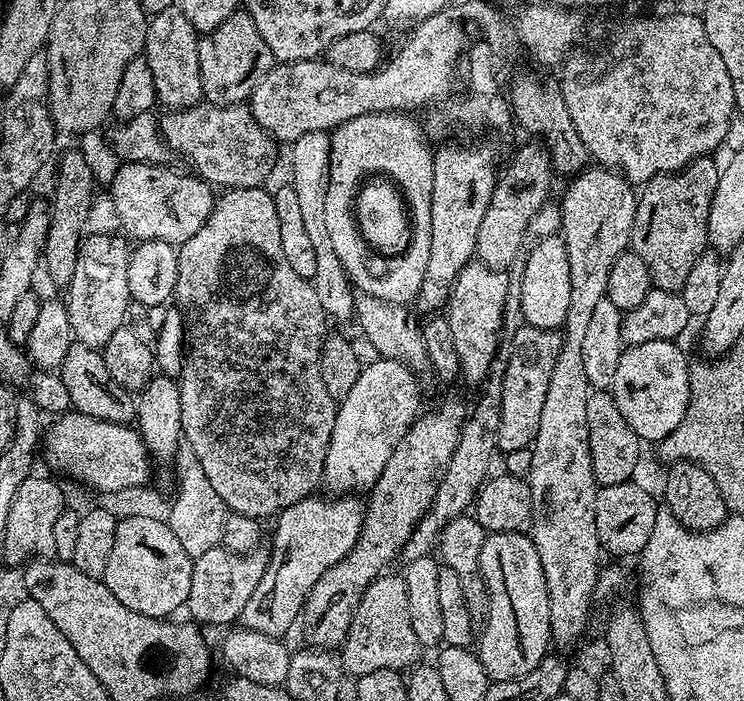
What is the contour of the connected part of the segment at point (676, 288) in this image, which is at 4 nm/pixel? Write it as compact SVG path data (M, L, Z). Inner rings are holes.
M700 156L685 168L656 176L639 189L630 248L646 262L653 288L680 293L694 262L709 247L710 206L721 170L714 161L712 156Z

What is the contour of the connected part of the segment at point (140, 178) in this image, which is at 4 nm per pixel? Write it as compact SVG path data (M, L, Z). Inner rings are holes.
M124 162L119 167L112 180L112 204L124 223L123 231L133 241L161 240L179 246L206 226L218 201L212 197L214 188L208 181L195 174L183 176L172 166Z

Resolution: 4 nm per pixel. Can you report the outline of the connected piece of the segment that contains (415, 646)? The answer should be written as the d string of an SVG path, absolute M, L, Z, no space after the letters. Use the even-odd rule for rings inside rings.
M383 574L365 590L338 655L345 673L352 678L374 670L408 670L421 659L422 649L414 626L410 626L410 602L403 575Z

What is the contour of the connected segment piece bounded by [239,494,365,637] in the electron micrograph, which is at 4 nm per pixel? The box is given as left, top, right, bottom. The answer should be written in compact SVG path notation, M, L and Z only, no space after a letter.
M313 494L308 497L307 500L300 500L294 506L290 506L286 510L282 510L279 516L275 517L274 524L276 524L276 533L273 534L272 548L270 547L270 559L268 561L268 569L266 574L262 574L262 582L258 582L258 587L254 589L254 594L250 594L250 602L246 602L246 606L242 610L242 614L239 618L239 623L245 628L250 630L258 630L260 634L270 634L271 636L283 637L284 632L288 632L292 628L292 623L299 621L301 619L302 613L304 611L304 603L307 602L308 595L311 592L311 588L318 578L321 578L322 574L326 573L326 570L330 566L334 566L335 563L338 563L346 555L350 554L352 547L360 536L360 531L362 530L363 520L364 520L364 510L365 510L365 501L361 499L359 495L356 494L340 494L335 498L328 498L332 500L319 500L319 495Z

